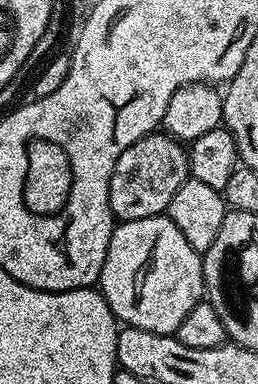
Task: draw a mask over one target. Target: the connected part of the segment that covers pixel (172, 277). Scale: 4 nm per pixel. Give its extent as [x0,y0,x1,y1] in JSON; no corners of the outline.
[97,213,203,335]

